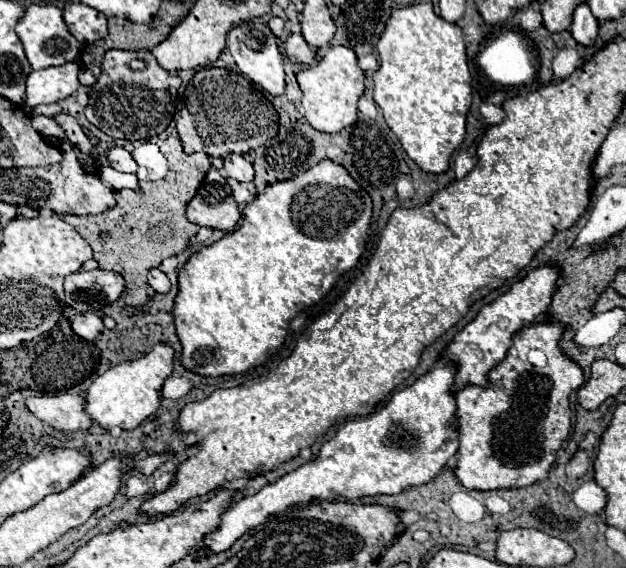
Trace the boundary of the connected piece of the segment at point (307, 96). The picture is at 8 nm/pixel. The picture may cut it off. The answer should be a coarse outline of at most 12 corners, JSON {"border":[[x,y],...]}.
{"border":[[332,47],[296,73],[306,121],[338,133],[358,117],[364,73]]}

